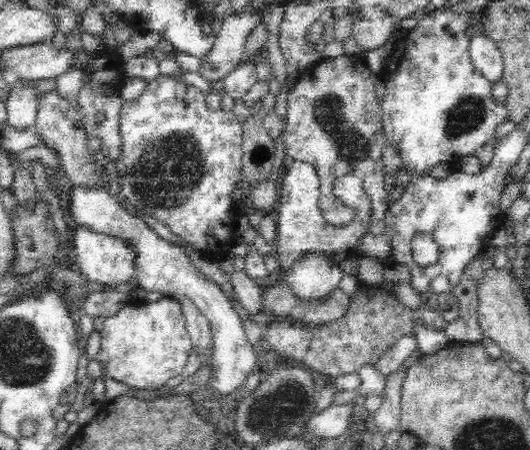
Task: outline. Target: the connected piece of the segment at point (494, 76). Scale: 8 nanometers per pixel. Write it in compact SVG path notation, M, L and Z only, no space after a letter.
M478 32L470 40L468 52L470 52L474 68L478 68L478 72L482 72L482 76L486 76L488 82L496 84L502 80L504 58L502 58L502 52L494 40L490 40Z

